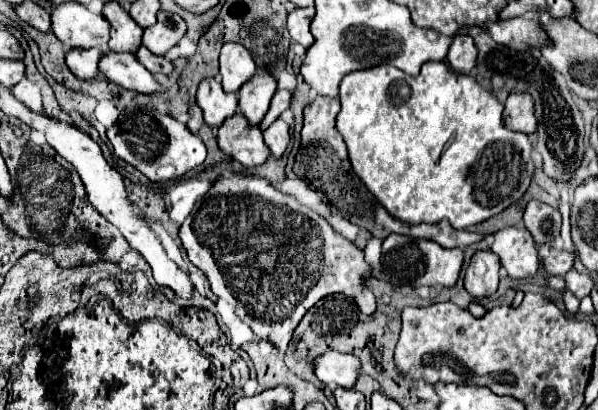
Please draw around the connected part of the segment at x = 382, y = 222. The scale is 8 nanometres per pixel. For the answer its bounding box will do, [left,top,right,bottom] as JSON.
[293,96,483,248]

